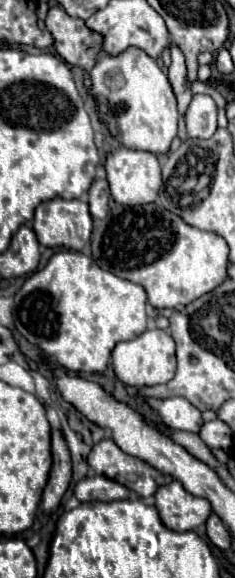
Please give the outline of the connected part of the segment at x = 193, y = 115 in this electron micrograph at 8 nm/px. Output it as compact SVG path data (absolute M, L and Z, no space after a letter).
M195 94L187 114L187 134L189 138L211 138L217 130L217 104L207 94Z

